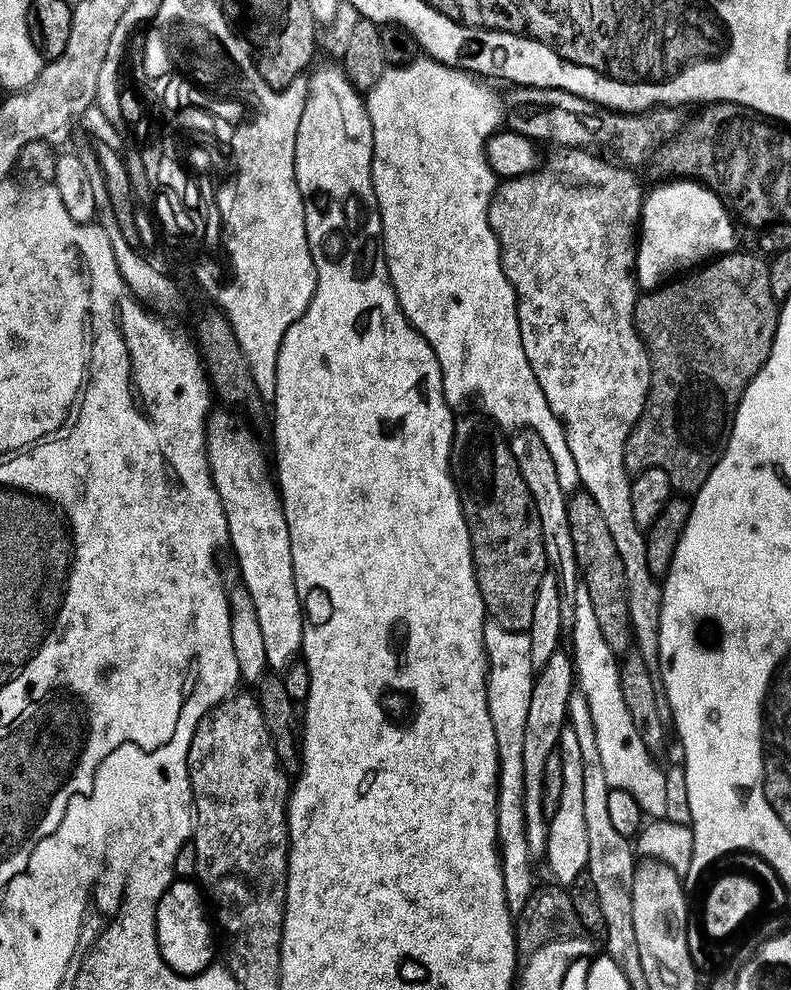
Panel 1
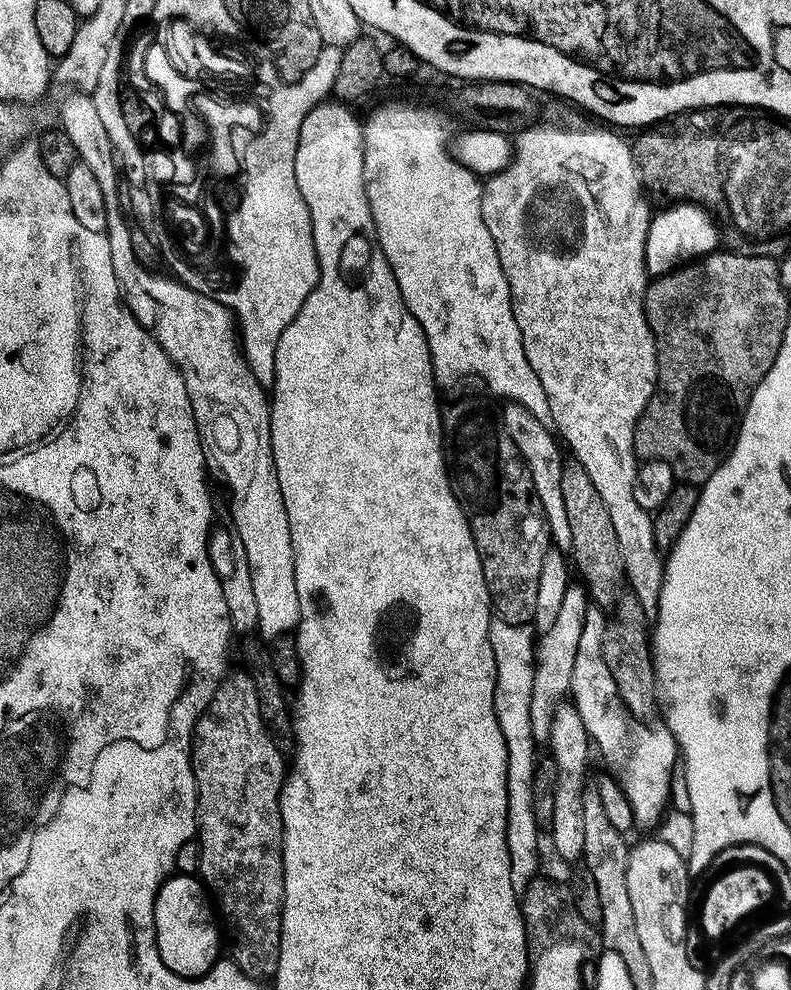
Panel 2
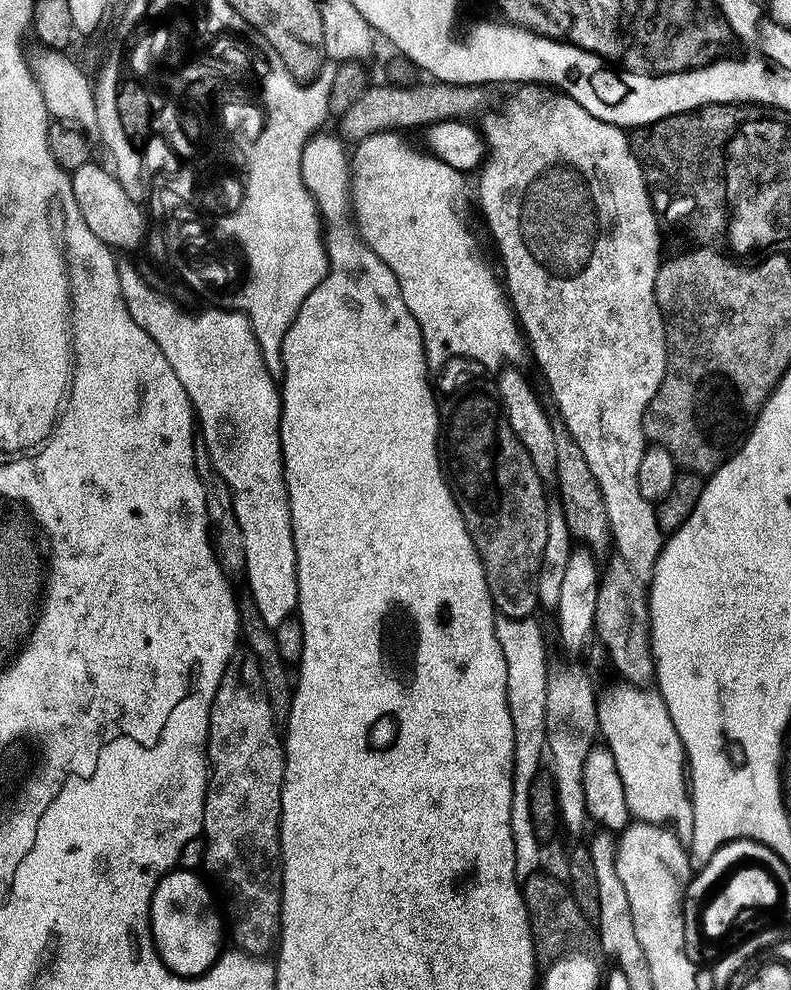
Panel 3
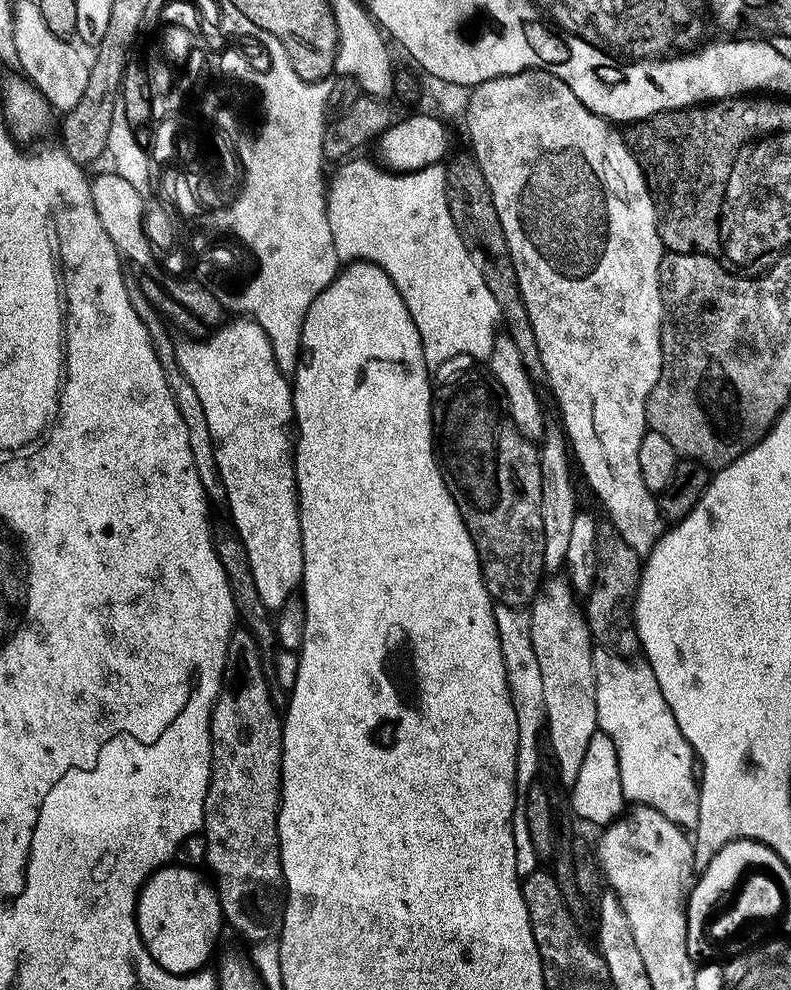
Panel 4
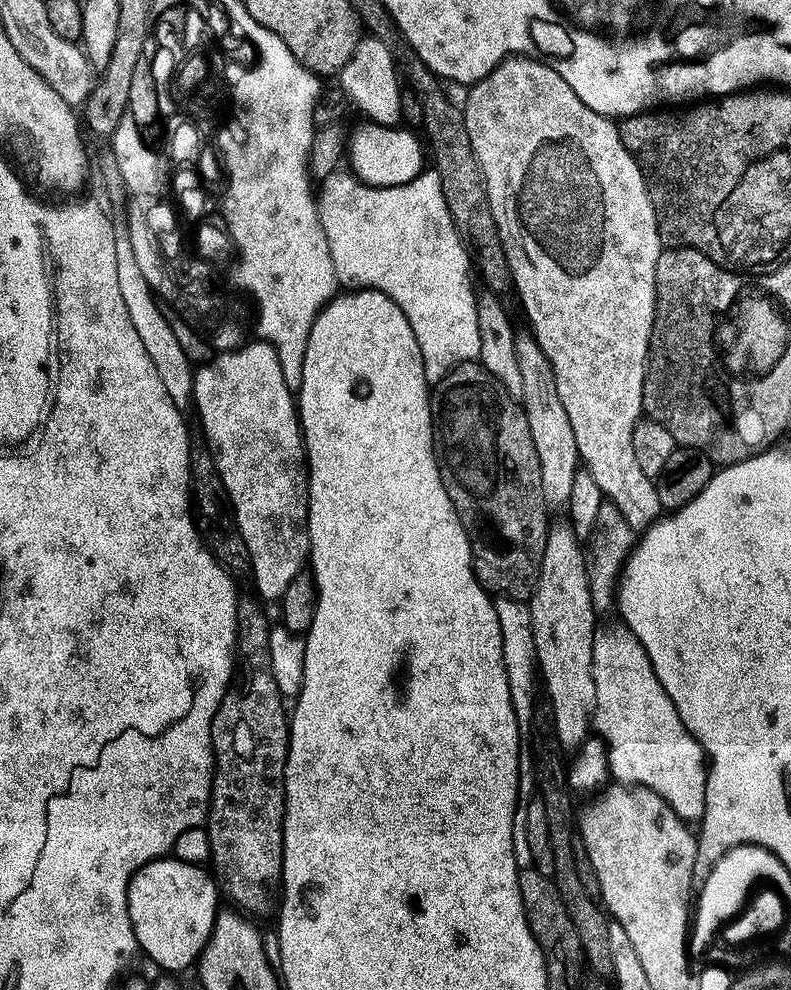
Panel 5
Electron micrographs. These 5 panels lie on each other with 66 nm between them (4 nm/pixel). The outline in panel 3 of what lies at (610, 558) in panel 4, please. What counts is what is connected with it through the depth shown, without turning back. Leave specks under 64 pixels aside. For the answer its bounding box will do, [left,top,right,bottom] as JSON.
[593,556,655,687]

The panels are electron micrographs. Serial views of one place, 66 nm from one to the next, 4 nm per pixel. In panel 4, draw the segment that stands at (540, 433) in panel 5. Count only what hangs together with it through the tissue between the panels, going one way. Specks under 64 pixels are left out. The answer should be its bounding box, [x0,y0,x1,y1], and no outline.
[538,427,578,574]

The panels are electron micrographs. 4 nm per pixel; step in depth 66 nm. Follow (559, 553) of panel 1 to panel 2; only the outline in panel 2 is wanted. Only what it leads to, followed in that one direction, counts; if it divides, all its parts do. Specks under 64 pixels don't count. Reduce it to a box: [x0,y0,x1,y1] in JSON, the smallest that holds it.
[502,402,566,530]

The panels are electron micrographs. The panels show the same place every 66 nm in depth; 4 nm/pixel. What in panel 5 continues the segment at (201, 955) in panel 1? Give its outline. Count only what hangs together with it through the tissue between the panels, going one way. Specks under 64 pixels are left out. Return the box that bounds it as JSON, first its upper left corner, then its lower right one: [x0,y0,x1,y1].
[128,859,222,974]

